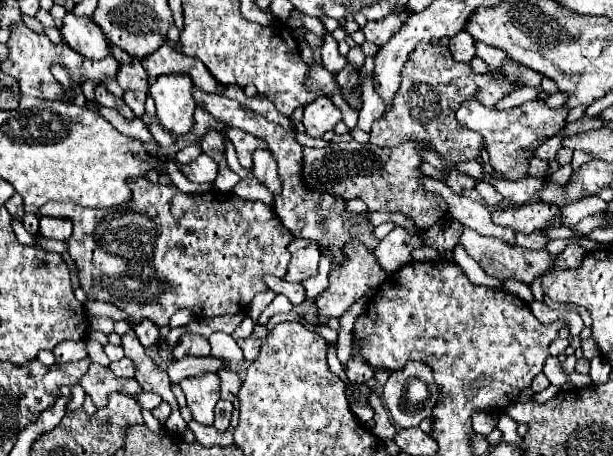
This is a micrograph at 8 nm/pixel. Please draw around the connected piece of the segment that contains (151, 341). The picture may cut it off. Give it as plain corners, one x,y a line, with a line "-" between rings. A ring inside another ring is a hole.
143,319
141,323
137,323
137,325
133,327
133,331
137,333
137,339
139,339
145,347
155,345
157,339
159,339
159,327
157,327
153,321
149,321
149,319

